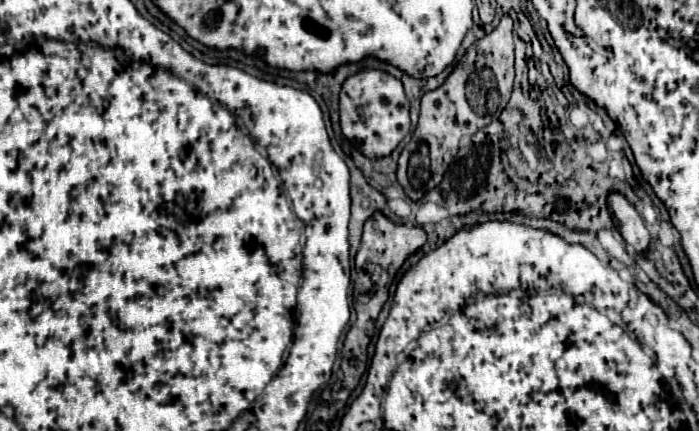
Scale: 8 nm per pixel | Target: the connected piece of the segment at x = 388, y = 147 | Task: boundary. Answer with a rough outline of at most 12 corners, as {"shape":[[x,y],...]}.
{"shape":[[380,70],[340,91],[341,132],[384,158],[410,130],[402,82]]}

